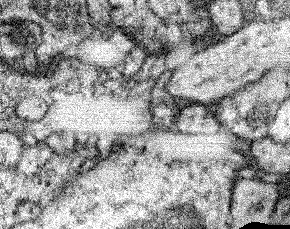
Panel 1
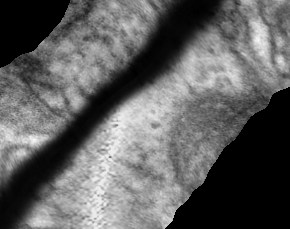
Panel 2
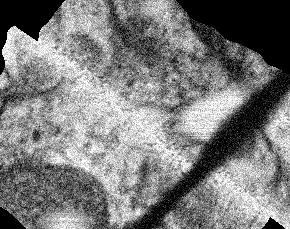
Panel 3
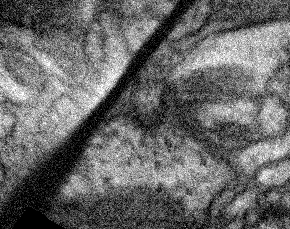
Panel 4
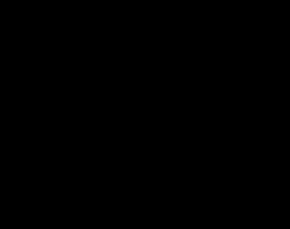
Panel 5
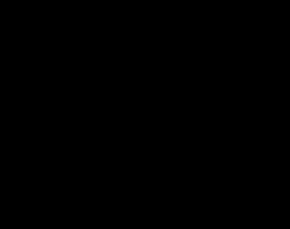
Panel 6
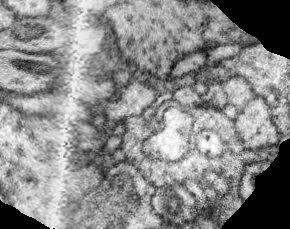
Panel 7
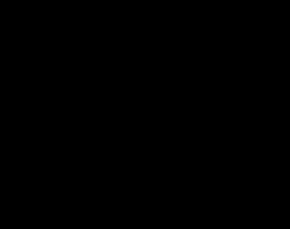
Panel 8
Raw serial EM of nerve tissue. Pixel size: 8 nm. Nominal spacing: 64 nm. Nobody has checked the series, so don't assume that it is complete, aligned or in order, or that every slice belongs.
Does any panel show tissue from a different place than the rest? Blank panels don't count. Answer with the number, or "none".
none

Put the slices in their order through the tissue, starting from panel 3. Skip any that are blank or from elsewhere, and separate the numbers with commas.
3, 4, 2, 7, 1

